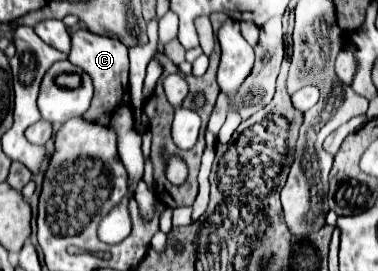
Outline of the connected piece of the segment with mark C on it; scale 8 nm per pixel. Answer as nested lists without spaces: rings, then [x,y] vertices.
[[[78,30],[72,34],[72,50],[68,60],[74,66],[80,66],[94,84],[94,98],[90,108],[82,114],[84,120],[94,122],[94,124],[102,124],[102,126],[110,126],[116,130],[118,136],[118,154],[120,160],[124,162],[128,176],[130,176],[130,188],[132,182],[142,180],[144,174],[144,154],[142,154],[142,138],[136,130],[136,118],[130,106],[130,92],[128,92],[128,48],[122,46],[118,40],[114,38],[106,38],[106,36],[98,36],[92,34],[90,30]]]

